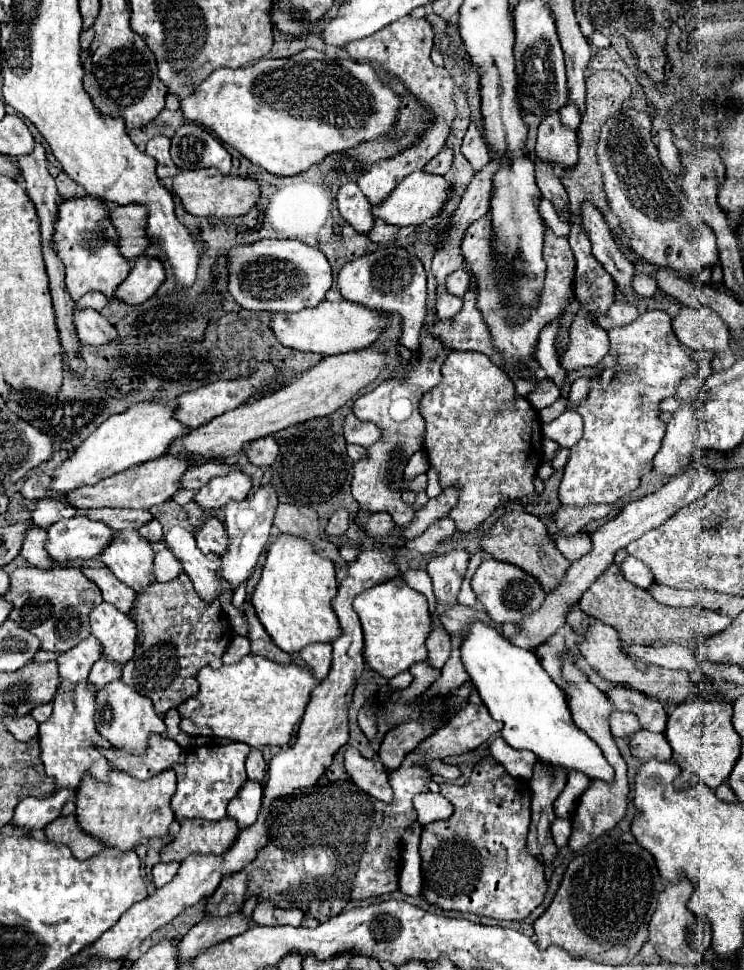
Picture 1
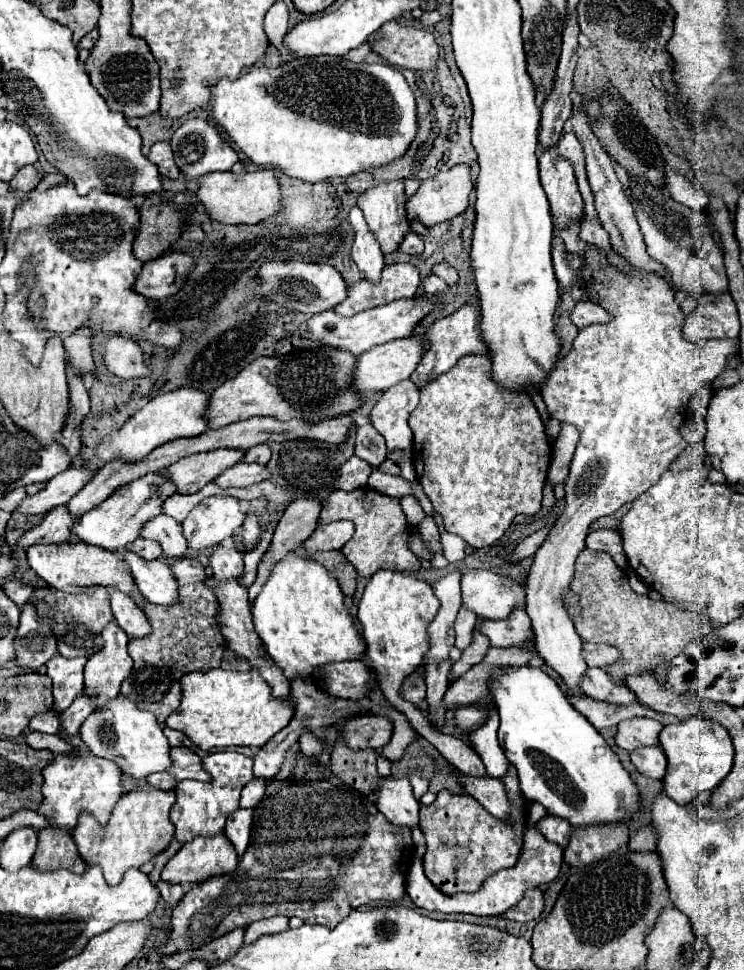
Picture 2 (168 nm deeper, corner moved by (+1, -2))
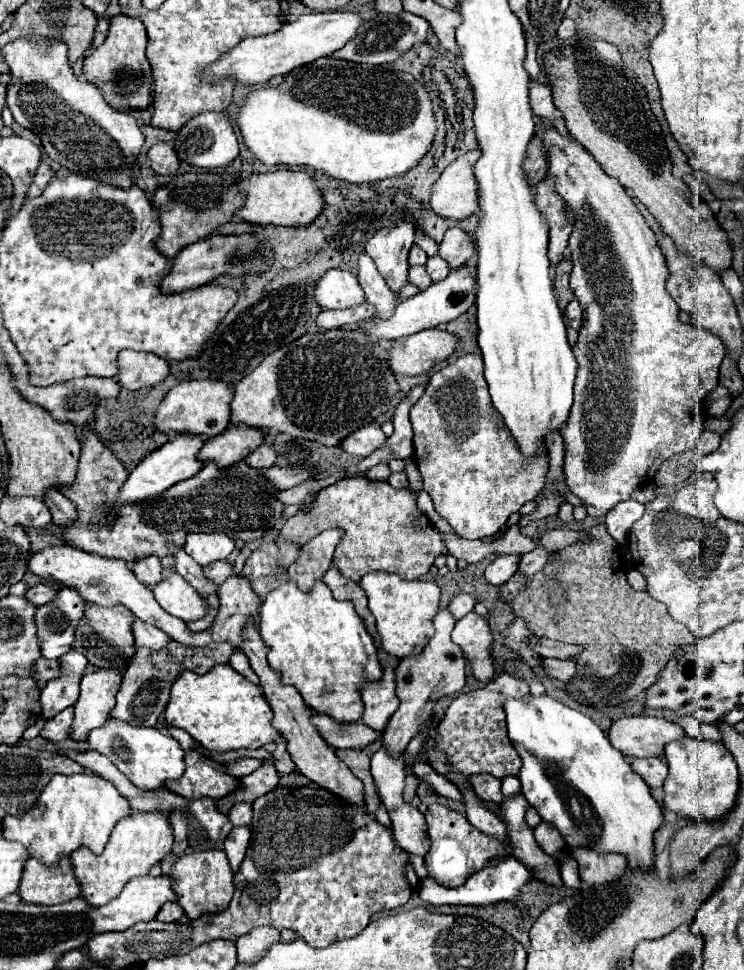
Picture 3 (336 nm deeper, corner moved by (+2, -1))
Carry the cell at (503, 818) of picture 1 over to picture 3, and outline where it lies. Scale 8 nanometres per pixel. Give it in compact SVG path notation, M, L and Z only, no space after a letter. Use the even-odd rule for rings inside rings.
M431 804L425 814L425 820L429 826L429 838L431 838L431 850L425 856L425 866L429 870L429 876L443 886L449 886L449 888L461 886L467 880L467 876L487 866L493 856L505 850L505 844L491 840L489 836L483 836L483 832L479 832L477 828L471 828L465 816L441 804Z

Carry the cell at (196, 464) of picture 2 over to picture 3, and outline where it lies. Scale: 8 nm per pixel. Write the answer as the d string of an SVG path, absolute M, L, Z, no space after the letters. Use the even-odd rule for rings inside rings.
M231 424L223 434L207 440L199 460L205 464L215 460L221 468L225 468L227 464L245 460L263 442L265 436L259 428L251 428L247 424Z

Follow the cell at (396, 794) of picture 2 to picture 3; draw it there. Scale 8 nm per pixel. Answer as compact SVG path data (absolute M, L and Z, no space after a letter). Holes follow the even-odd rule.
M403 804L401 808L393 810L389 816L393 822L393 838L397 846L411 856L423 858L431 848L425 816L411 804Z

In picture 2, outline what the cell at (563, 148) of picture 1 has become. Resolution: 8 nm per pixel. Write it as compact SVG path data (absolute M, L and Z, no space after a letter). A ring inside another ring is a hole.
M556 145L544 147L540 157L540 181L548 195L550 209L558 227L572 219L580 219L584 211L582 195L578 191L572 163L556 151Z

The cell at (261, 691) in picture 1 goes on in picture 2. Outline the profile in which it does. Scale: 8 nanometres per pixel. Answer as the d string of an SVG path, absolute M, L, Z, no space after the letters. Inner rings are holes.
M256 667L250 671L224 671L214 669L206 673L188 673L182 677L182 701L180 707L166 719L166 725L186 733L186 737L200 749L224 749L230 745L246 745L252 749L264 747L278 731L282 731L290 719L294 717L296 703L294 699L278 699L272 695L272 687L266 683L266 679L258 673Z

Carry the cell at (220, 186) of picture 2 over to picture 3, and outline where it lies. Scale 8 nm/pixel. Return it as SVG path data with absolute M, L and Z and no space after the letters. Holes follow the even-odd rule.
M279 170L279 172L267 172L267 174L255 174L239 182L239 188L247 194L243 210L239 210L237 218L243 218L251 224L275 224L275 226L307 226L311 224L323 210L325 210L325 198L321 190L315 184L313 174L309 172L291 172L291 170Z

